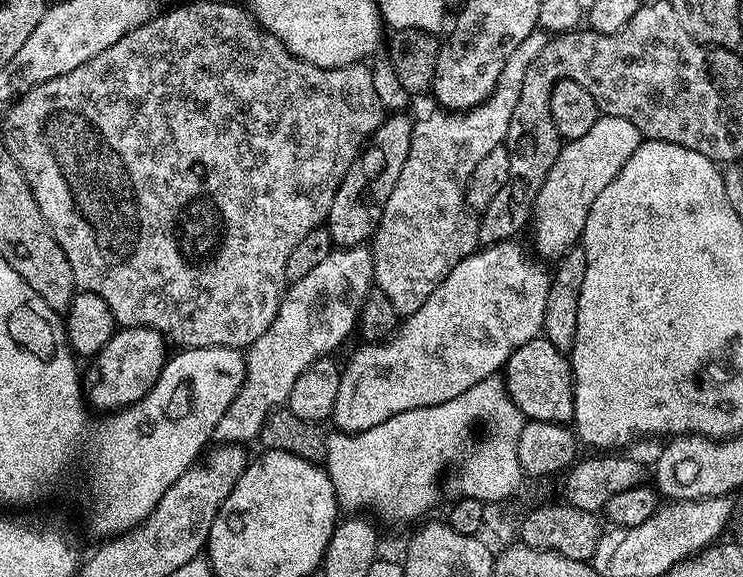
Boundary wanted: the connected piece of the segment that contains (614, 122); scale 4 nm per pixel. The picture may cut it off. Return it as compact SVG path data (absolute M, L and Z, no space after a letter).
M601 114L583 134L567 141L557 151L556 160L545 174L530 211L530 228L532 226L537 257L555 261L583 237L594 198L598 198L598 194L616 177L641 143L642 137L634 122Z

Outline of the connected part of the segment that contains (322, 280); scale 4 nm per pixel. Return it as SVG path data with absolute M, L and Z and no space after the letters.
M333 247L302 278L291 281L280 297L280 305L264 333L248 345L244 356L244 381L238 394L218 422L214 433L215 439L229 440L232 444L240 444L243 440L255 441L262 430L262 422L272 411L287 401L291 387L298 380L298 374L311 367L313 361L327 357L347 338L358 324L359 309L365 296L373 287L372 254L367 247L353 248Z

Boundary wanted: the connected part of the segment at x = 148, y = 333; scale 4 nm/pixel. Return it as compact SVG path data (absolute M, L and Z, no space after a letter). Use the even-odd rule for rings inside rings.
M120 328L113 332L110 342L102 346L102 350L91 357L92 364L82 376L82 392L86 397L87 403L93 409L108 408L104 410L119 410L128 404L142 399L147 392L154 386L154 382L160 377L160 371L164 369L164 361L169 359L169 345L161 332L156 332L153 328Z

